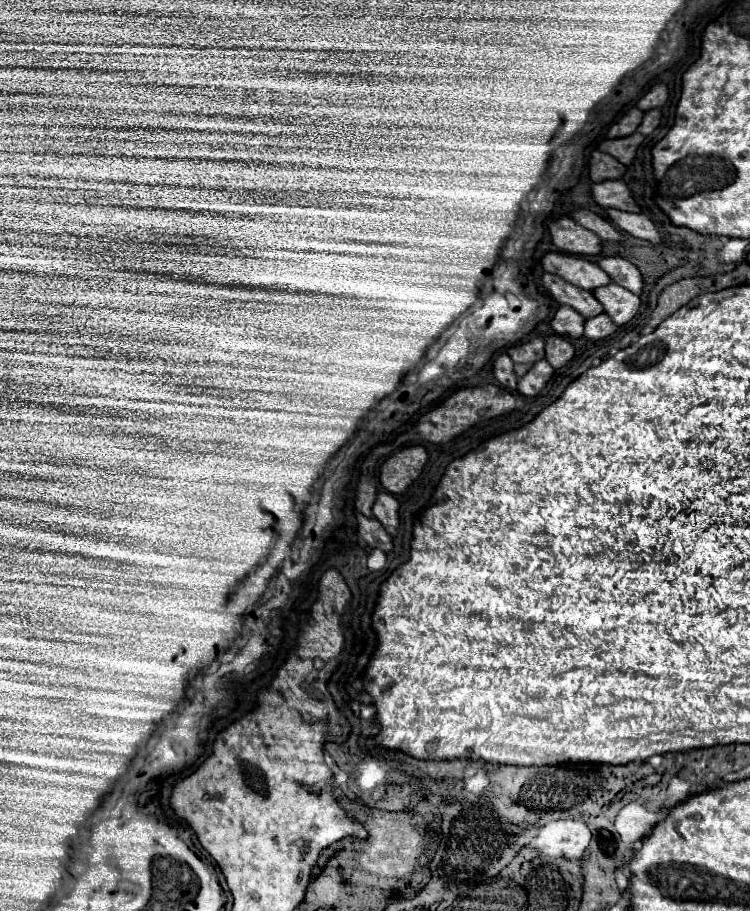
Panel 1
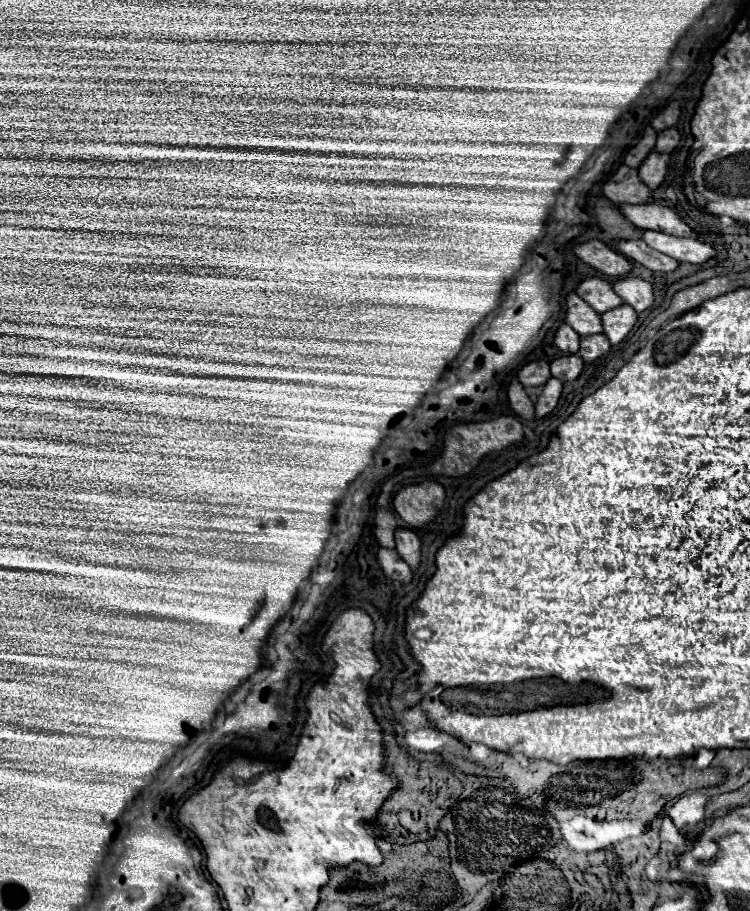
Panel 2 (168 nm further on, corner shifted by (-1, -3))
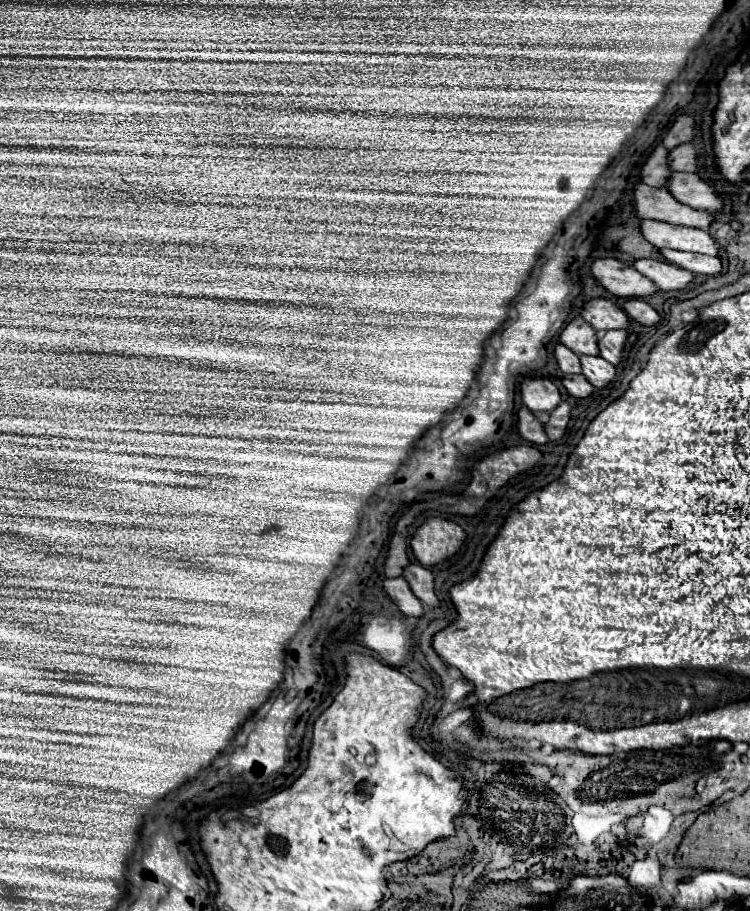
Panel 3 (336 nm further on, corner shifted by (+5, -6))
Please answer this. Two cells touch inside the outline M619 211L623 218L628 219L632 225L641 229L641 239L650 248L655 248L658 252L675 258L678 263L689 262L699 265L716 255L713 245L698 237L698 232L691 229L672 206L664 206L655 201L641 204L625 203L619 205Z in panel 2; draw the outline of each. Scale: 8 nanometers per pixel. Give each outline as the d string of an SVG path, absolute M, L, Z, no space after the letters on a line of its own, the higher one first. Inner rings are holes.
M650 201L641 204L621 204L619 211L632 225L641 230L650 229L678 237L698 237L698 232L691 229L681 219L681 215L672 206L664 206Z
M645 229L641 230L641 239L662 254L675 258L678 263L702 264L716 255L710 242L700 237L678 237L666 233Z

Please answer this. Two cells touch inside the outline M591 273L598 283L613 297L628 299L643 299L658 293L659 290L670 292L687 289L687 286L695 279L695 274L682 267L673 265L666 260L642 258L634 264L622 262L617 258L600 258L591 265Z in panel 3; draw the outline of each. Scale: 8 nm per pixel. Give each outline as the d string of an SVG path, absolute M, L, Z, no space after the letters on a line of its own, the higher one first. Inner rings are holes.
M600 258L591 265L591 273L598 283L613 297L643 299L659 292L658 287L646 276L636 271L633 264L617 258Z
M642 258L633 264L636 271L656 284L659 290L670 292L687 289L695 274L666 260Z

